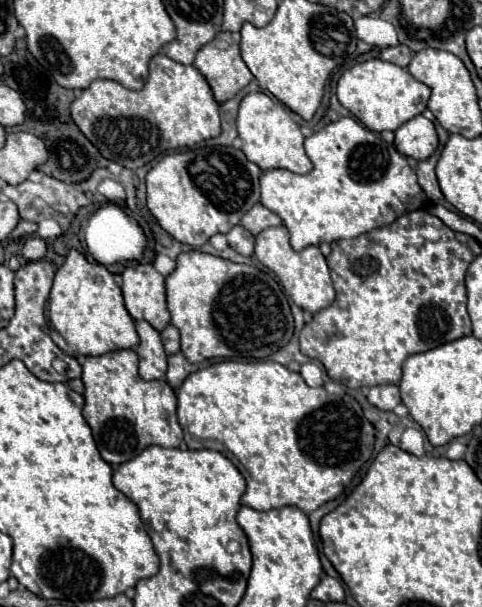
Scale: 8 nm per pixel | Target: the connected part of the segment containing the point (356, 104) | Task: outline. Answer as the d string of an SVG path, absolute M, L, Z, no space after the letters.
M370 59L364 63L356 63L352 69L342 73L342 77L338 79L336 95L338 95L338 101L356 119L360 119L370 131L380 133L386 129L396 131L400 125L420 115L426 109L432 91L424 83L416 81L408 73L408 69L402 69L382 59Z

